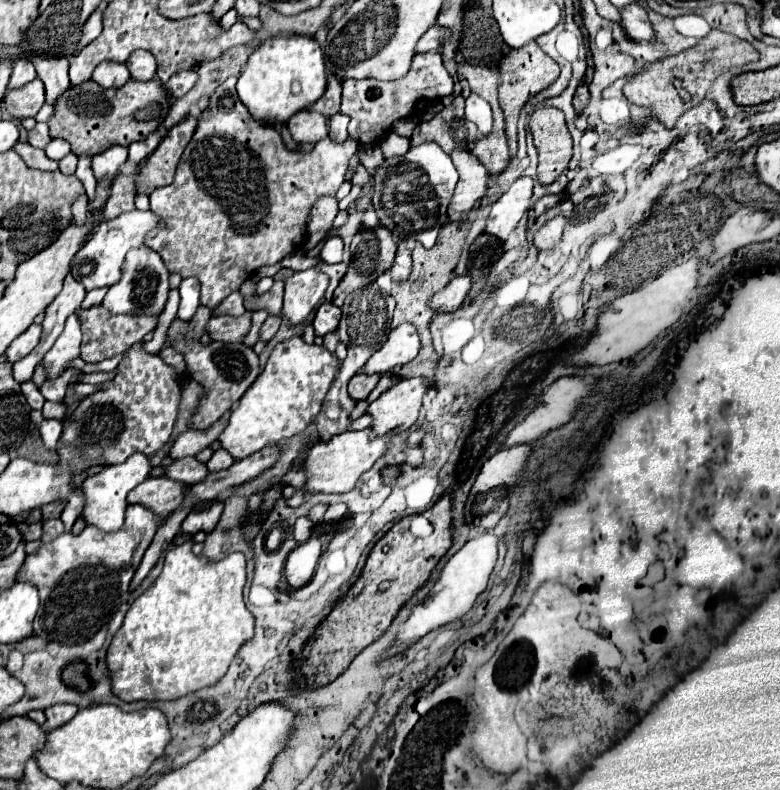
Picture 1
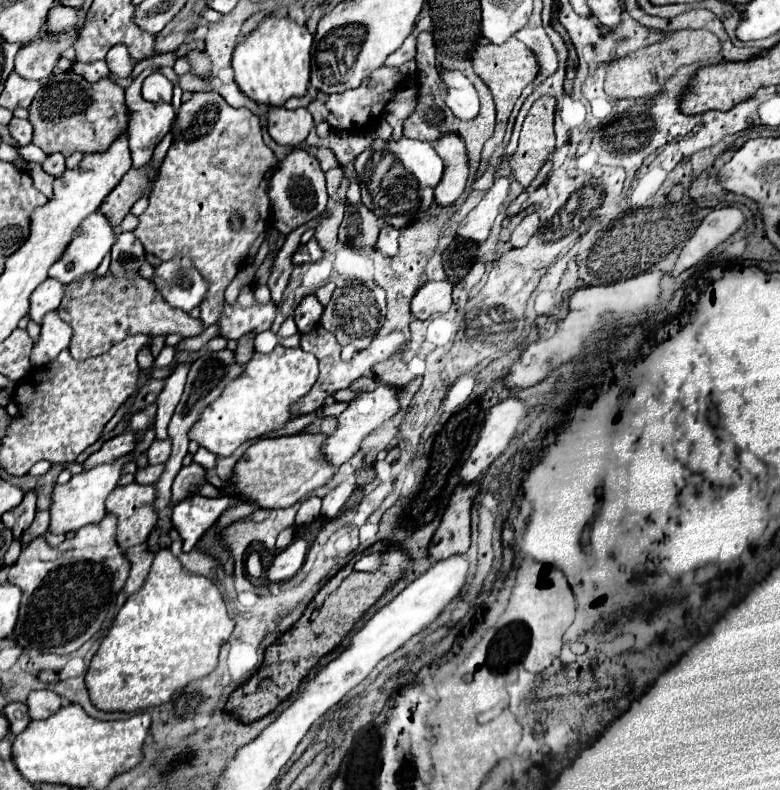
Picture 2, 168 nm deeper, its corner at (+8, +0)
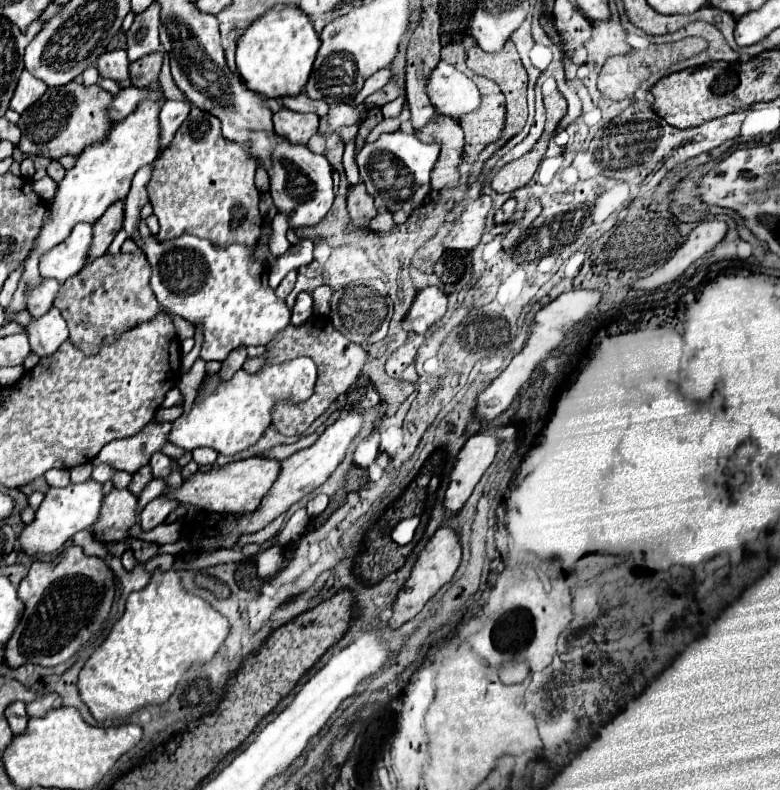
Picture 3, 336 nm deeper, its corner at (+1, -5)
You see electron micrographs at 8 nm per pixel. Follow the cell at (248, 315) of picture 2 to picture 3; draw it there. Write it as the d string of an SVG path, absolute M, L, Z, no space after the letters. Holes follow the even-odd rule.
M140 235L134 237L136 245L142 247L148 255L148 263L152 267L152 291L158 299L158 303L168 309L172 315L180 315L186 321L200 325L204 333L204 343L200 357L204 361L224 361L228 353L240 345L266 345L272 341L272 337L280 331L286 329L290 321L290 309L282 299L274 295L274 291L268 285L268 267L252 259L252 247L244 245L230 245L226 249L216 249L212 243L206 239L194 237L194 235L182 235L174 241L158 243L154 237L148 241L142 241Z

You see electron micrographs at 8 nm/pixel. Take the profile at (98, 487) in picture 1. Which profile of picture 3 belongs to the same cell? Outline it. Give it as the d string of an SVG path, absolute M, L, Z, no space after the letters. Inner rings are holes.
M88 479L80 485L66 485L60 489L50 489L40 505L40 509L36 511L36 519L34 523L26 525L24 531L20 533L20 547L28 553L28 555L52 555L56 551L60 551L64 547L64 543L78 531L90 529L98 517L100 517L100 507L102 507L102 499L104 499L104 491L102 491L102 483Z

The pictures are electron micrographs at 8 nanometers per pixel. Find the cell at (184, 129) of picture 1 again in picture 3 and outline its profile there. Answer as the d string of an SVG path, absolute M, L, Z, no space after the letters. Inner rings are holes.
M116 201L116 205L112 205L112 209L108 209L108 213L104 213L104 217L100 217L94 223L94 241L90 249L92 259L108 251L112 239L118 235L122 225L124 225L124 201Z

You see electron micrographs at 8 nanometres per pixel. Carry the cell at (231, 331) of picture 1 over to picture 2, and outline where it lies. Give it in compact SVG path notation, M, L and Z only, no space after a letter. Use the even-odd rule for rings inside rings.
M91 272L67 284L57 314L73 328L69 352L77 360L99 356L131 334L181 334L189 338L203 332L201 320L191 318L179 308L171 308L157 292L153 282L145 280L143 276L119 280L111 272L107 272L105 276Z

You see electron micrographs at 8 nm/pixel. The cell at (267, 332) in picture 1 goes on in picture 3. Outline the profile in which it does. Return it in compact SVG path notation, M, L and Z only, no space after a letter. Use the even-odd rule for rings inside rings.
M236 347L224 361L222 369L220 369L220 377L226 381L226 379L232 379L232 375L242 369L244 361L248 359L248 353L246 353L246 347Z

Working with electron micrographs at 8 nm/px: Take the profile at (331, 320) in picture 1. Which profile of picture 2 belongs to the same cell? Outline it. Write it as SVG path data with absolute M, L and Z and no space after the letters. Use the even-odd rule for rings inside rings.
M305 296L299 306L295 308L295 324L299 328L299 332L309 332L309 328L313 328L313 324L319 322L323 312L323 306L319 304L319 300L315 296Z

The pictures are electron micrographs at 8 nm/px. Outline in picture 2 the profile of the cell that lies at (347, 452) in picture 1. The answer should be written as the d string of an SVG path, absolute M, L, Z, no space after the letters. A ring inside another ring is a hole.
M297 434L283 438L261 438L249 446L249 450L235 464L229 484L223 488L225 496L241 496L245 502L253 502L259 508L287 508L303 500L315 488L327 484L337 468L325 462L321 444L325 434Z

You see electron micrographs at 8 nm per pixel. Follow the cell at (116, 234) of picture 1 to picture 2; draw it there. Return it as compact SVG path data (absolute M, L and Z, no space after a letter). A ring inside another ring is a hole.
M99 212L87 216L61 258L49 268L49 278L69 284L77 276L95 272L103 256L111 252L115 238L117 234L109 220L105 220L105 216L101 216Z

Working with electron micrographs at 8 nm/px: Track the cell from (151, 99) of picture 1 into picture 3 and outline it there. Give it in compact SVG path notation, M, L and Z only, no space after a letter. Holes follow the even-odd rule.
M78 79L70 81L64 87L50 87L28 111L22 113L18 127L22 129L20 151L26 155L40 155L48 159L60 159L64 155L80 155L88 145L102 141L112 127L108 117L112 105L112 93L92 85L86 87Z

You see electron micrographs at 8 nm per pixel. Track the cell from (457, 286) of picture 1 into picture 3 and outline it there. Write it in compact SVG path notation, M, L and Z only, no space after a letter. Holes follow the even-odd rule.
M440 287L420 289L410 311L408 319L412 321L412 329L424 335L434 323L438 323L448 311L448 293Z

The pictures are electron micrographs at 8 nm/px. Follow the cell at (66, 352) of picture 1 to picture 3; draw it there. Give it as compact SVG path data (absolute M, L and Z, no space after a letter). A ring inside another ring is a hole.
M54 307L46 315L32 321L30 327L26 327L26 333L30 337L32 351L38 357L48 357L56 353L56 349L68 339L68 327L60 311Z

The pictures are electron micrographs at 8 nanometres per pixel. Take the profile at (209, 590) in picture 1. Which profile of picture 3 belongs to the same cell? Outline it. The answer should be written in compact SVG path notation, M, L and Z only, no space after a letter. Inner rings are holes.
M156 569L152 573L150 583L144 589L130 593L122 619L112 627L106 641L86 661L78 679L80 695L84 703L90 707L90 713L94 715L96 721L128 717L144 705L166 703L182 675L190 669L190 665L210 663L220 645L226 641L228 633L230 633L228 619L202 597L184 591L178 571Z

